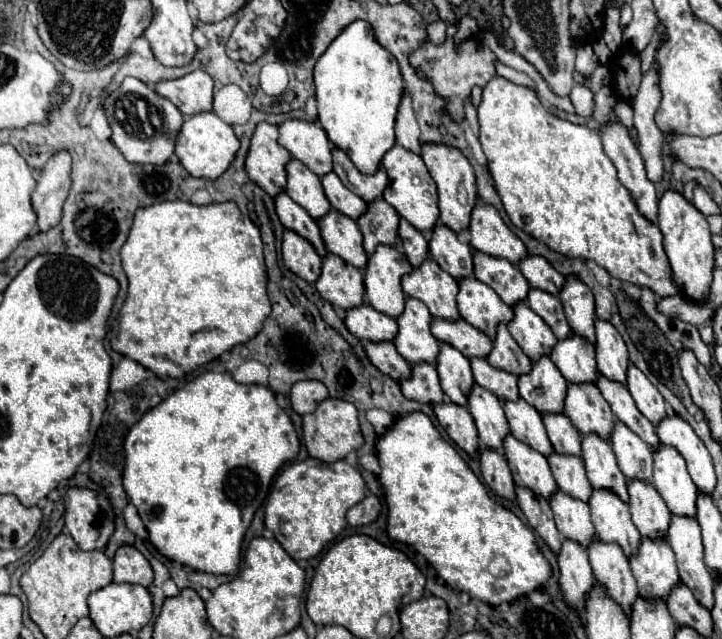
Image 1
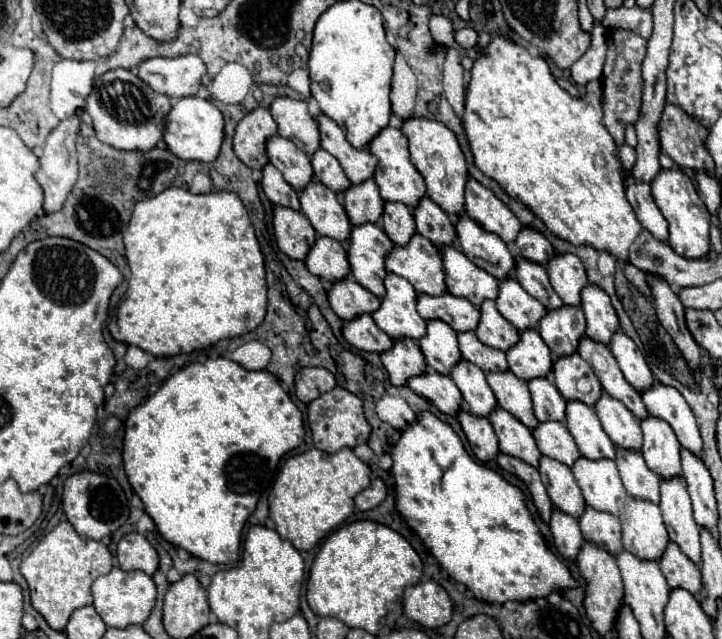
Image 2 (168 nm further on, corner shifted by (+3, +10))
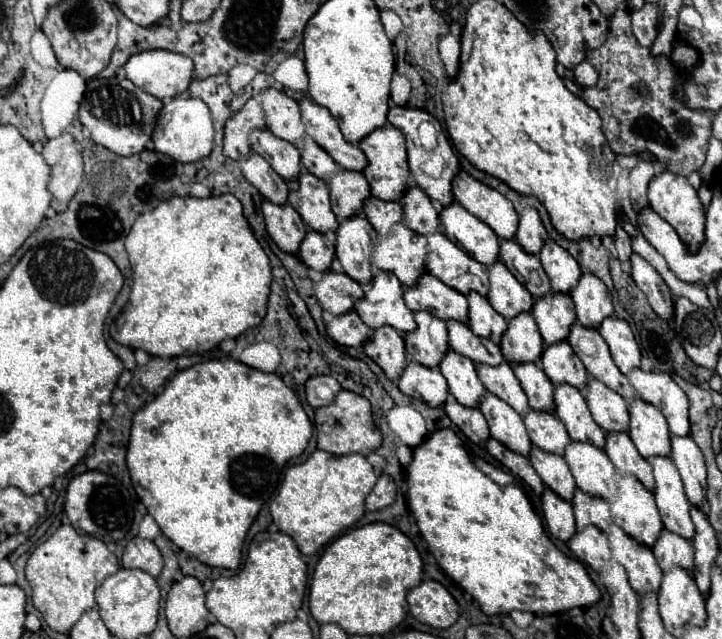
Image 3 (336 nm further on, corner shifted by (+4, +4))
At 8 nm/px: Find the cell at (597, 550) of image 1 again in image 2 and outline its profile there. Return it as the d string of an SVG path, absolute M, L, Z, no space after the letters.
M587 507L579 517L579 527L585 541L597 541L597 545L605 545L613 555L617 555L617 549L623 549L621 521L615 515Z

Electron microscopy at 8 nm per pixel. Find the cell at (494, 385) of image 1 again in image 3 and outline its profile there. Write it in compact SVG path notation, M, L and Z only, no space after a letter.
M448 319L446 325L448 325L448 345L460 355L472 359L474 363L484 365L500 365L504 361L500 347L490 339L474 335L466 323Z

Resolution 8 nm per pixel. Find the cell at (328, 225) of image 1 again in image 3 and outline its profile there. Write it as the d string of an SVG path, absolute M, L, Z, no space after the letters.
M302 171L298 177L298 189L290 191L288 203L302 215L302 219L310 225L310 229L326 233L336 231L338 219L330 209L328 185L314 177L308 171Z

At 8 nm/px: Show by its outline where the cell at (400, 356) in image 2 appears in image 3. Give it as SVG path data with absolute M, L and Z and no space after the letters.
M390 325L372 331L370 339L364 343L364 353L374 359L392 381L396 381L406 367L404 337Z

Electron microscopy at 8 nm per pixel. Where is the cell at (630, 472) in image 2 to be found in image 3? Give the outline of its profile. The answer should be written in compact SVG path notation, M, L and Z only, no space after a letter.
M610 431L606 435L606 445L604 445L606 455L612 459L612 463L618 467L622 475L634 475L638 477L646 489L654 491L654 479L652 479L652 467L650 463L638 453L636 445L626 433L616 433Z

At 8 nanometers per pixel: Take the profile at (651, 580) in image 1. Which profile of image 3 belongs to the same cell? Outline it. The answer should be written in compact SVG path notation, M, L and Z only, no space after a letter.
M624 477L618 493L608 503L610 517L622 531L628 531L638 543L654 547L664 525L654 495L638 479Z

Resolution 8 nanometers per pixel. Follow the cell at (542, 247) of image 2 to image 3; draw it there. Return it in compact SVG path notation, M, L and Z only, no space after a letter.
M528 207L520 213L520 225L518 225L518 231L516 231L516 237L514 237L524 251L528 253L538 253L542 249L542 245L546 243L548 239L548 233L540 221L540 215L534 207Z

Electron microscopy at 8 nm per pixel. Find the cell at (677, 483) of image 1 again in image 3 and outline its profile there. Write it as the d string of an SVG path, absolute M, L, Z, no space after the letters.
M634 397L628 401L630 413L630 439L642 457L670 455L670 429L666 417L656 405Z

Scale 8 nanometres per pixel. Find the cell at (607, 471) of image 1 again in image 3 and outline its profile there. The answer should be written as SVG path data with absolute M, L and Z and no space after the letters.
M556 385L554 391L554 413L566 425L568 435L576 441L592 443L596 447L604 447L606 433L592 419L588 405L584 401L582 391L572 385Z

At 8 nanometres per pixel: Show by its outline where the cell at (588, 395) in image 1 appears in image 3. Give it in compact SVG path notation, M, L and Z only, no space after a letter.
M558 341L554 345L548 345L542 351L542 369L550 377L550 381L556 383L568 383L576 389L584 389L588 383L588 371L582 365L580 357L572 351L568 341Z

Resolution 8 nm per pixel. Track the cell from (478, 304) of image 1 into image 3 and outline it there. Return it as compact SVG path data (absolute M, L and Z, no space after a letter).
M444 233L428 235L426 271L460 293L488 293L486 267L472 259L464 249L454 245Z

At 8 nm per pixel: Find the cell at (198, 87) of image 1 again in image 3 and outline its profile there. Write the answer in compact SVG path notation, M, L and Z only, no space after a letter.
M152 49L134 53L124 65L126 77L146 93L166 99L184 93L194 77L194 63L186 55Z

